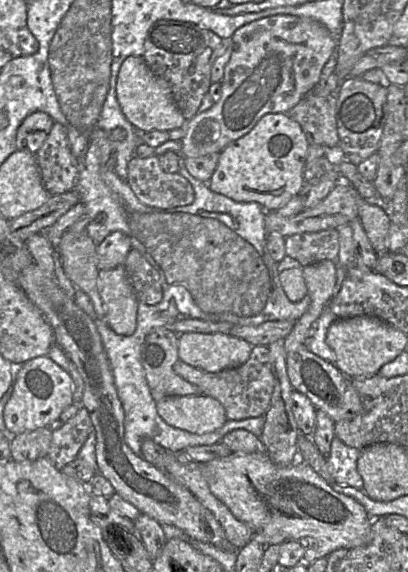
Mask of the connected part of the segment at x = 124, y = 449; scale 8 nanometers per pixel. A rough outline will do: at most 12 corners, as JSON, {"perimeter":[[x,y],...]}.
{"perimeter":[[34,262],[18,286],[83,379],[98,473],[161,525],[231,547],[186,487],[125,442],[95,321]]}

